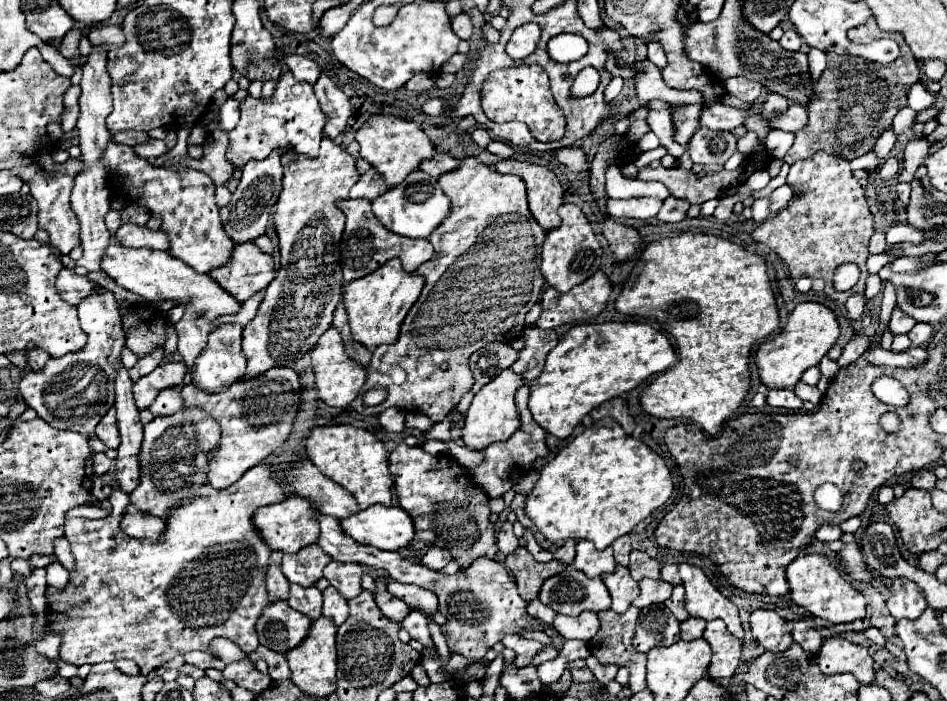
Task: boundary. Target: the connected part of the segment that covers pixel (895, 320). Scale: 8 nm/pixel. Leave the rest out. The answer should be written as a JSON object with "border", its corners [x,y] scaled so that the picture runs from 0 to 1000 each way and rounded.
{"border":[[[943,439],[943,448],[941,448],[941,459],[939,459],[939,468],[943,476],[958,476],[964,465],[968,462],[968,456],[964,456],[962,451],[956,451],[956,445],[951,445],[951,439]]]}

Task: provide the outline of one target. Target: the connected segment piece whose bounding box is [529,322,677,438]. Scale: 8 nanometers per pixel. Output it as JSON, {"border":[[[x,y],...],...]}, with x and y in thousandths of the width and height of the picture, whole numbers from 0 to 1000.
{"border":[[[681,459],[609,462],[578,505],[576,528],[559,548],[559,585],[565,602],[580,619],[599,625],[628,579],[652,568],[690,534],[713,519],[715,508],[704,479]]]}

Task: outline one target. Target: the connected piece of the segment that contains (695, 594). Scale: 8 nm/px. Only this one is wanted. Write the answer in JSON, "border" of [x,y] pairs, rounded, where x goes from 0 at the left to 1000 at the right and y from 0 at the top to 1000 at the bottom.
{"border":[[[717,805],[717,822],[725,842],[723,867],[728,879],[736,879],[742,884],[761,882],[774,907],[785,910],[785,893],[778,864],[751,833],[747,819],[738,807]]]}

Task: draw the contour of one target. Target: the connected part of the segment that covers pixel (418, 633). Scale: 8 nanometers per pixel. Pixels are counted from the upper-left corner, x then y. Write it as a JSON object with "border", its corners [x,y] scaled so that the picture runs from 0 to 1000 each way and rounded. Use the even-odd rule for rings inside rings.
{"border":[[[432,873],[432,879],[423,887],[423,893],[432,902],[434,910],[442,913],[447,922],[449,919],[451,922],[457,919],[455,907],[453,907],[453,899],[451,899],[451,882],[449,882],[449,876],[445,876],[445,873]]]}

